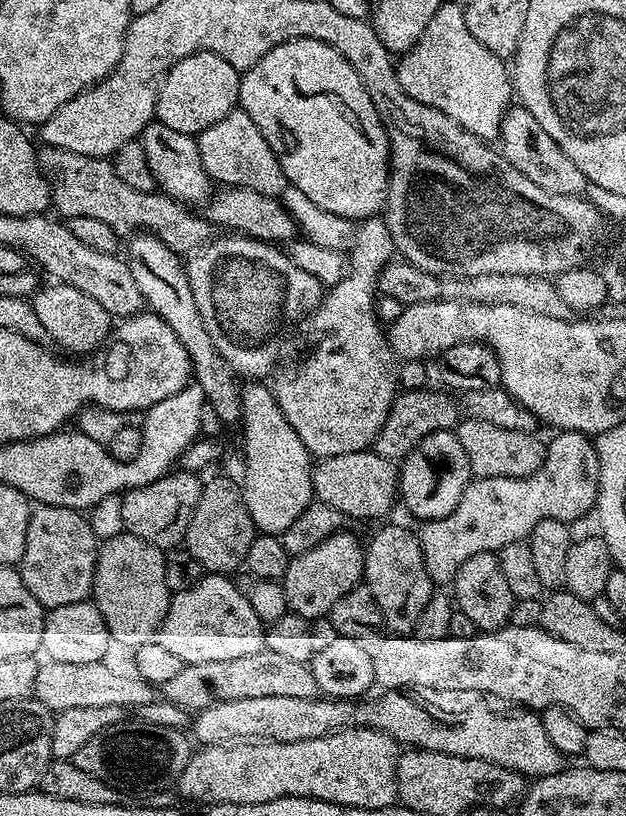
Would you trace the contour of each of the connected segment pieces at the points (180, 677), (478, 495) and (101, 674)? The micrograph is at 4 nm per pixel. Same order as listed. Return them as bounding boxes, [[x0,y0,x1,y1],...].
[[159,647,321,714],[418,431,600,585],[32,659,154,714]]

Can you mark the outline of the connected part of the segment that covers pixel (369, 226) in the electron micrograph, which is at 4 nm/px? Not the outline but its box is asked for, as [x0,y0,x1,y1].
[270,215,398,457]

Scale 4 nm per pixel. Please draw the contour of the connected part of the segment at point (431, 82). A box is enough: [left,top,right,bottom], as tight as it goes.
[396,3,514,142]

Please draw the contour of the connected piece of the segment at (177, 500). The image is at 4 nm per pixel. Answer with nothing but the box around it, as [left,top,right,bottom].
[122,470,202,550]

